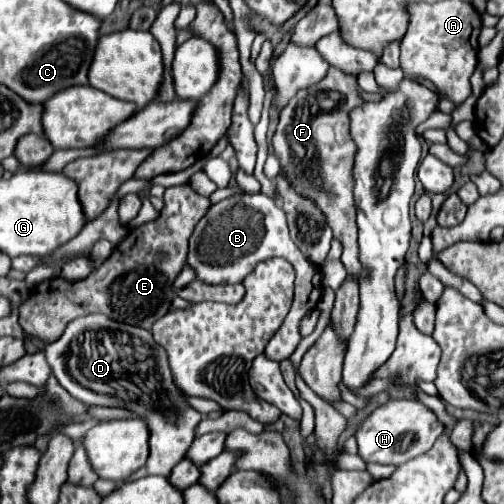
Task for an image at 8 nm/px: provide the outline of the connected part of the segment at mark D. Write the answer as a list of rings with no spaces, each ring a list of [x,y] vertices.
[[[87,315],[71,321],[59,341],[43,347],[47,363],[53,369],[59,383],[79,401],[91,407],[119,407],[139,415],[149,427],[149,459],[135,471],[129,479],[141,479],[147,475],[169,475],[171,469],[185,457],[191,441],[195,439],[195,429],[201,421],[201,413],[187,403],[187,395],[177,387],[165,349],[153,339],[153,333],[137,325],[127,325],[109,319],[107,315]]]

